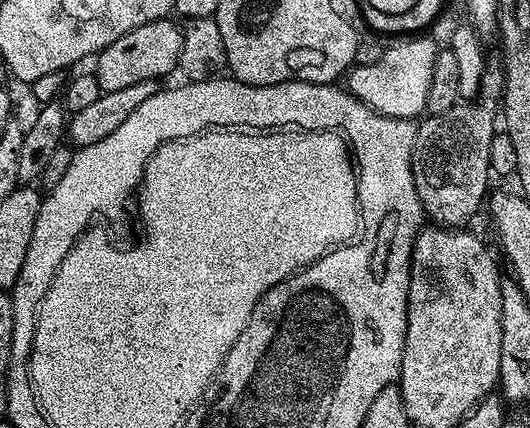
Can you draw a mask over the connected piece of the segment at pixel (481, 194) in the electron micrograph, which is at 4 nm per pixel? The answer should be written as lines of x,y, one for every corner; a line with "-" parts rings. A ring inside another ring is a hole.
486,65
481,91
475,100
458,101
447,112
428,115
418,125
411,152
411,172
421,209
430,223
446,228
465,228
480,210
482,213
491,190
489,161
495,133
493,125
496,122
498,125
498,110
504,93
504,69
500,65

